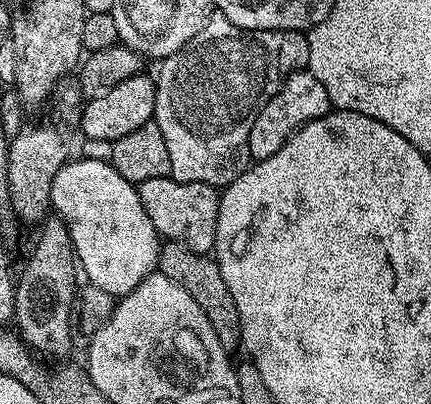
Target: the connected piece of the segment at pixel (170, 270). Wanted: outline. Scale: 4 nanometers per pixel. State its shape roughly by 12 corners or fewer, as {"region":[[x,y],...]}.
{"region":[[161,244],[158,272],[206,311],[224,349],[241,344],[240,316],[209,254]]}

